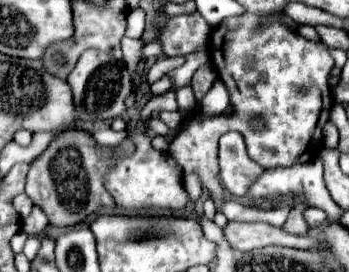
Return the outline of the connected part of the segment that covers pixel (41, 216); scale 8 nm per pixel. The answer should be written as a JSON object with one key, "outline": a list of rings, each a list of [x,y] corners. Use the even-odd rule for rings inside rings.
{"outline":[[[34,206],[32,214],[22,222],[22,230],[28,236],[42,236],[46,226],[48,226],[48,218],[46,218],[46,214],[38,206]]]}

